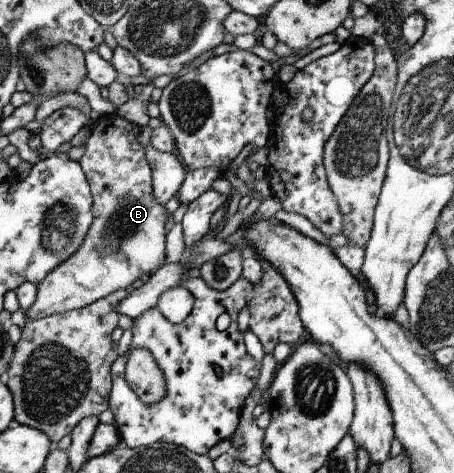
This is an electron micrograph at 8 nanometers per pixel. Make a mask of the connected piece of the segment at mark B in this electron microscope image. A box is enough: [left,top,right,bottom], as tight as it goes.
[24,112,169,321]

